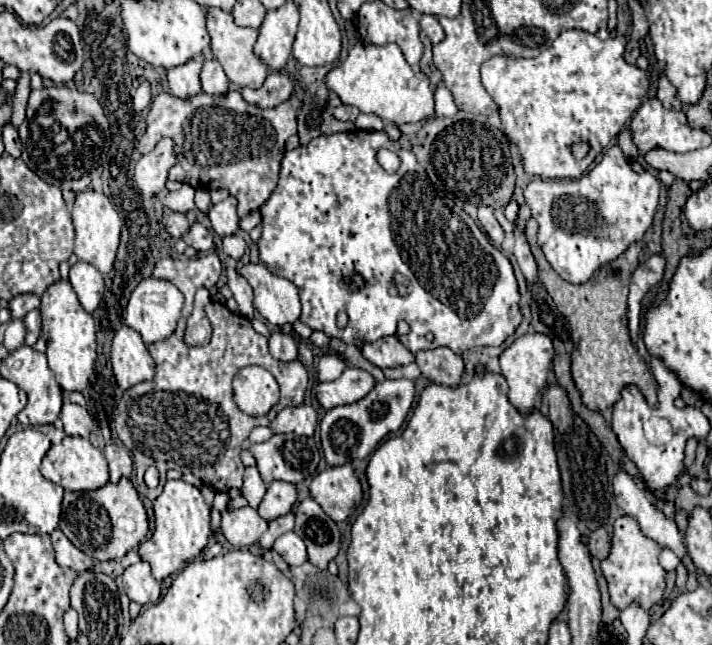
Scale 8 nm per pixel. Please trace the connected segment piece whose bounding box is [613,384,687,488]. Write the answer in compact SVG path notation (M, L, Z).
M625 386L621 390L621 398L613 406L613 432L617 434L623 450L627 452L629 460L641 470L645 482L649 488L665 488L669 484L675 484L677 476L683 470L683 450L687 440L671 440L663 446L649 444L643 436L643 420L653 416L653 408L647 406L643 394L637 390L637 386Z

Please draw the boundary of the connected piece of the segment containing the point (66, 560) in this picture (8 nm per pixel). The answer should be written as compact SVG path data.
M55 530L51 534L51 540L53 540L57 564L67 566L75 572L85 572L85 570L93 568L93 558L87 558L87 554L83 554L79 548L75 548L61 530Z

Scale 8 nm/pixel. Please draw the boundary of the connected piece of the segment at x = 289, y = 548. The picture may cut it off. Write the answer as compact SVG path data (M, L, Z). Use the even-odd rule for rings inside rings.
M287 532L281 538L277 538L273 550L277 550L281 554L281 558L289 564L289 566L299 566L307 560L307 550L303 540L295 534L295 532Z

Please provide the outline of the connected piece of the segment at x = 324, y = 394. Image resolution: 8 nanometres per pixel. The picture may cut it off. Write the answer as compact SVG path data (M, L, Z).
M345 368L343 374L337 380L317 384L315 396L319 404L329 410L343 404L353 404L369 394L369 390L375 386L375 380L369 372L361 368Z

